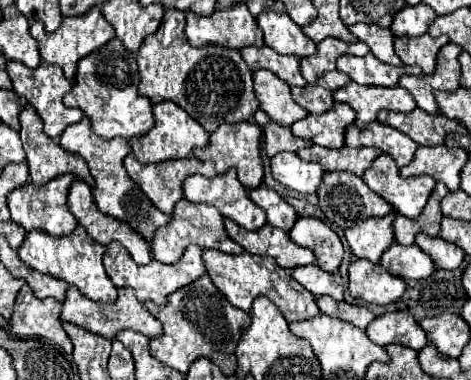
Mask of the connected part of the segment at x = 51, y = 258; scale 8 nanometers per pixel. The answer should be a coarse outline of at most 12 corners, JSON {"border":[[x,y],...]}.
{"border":[[82,226],[28,232],[18,256],[32,270],[114,304],[104,246]]}

